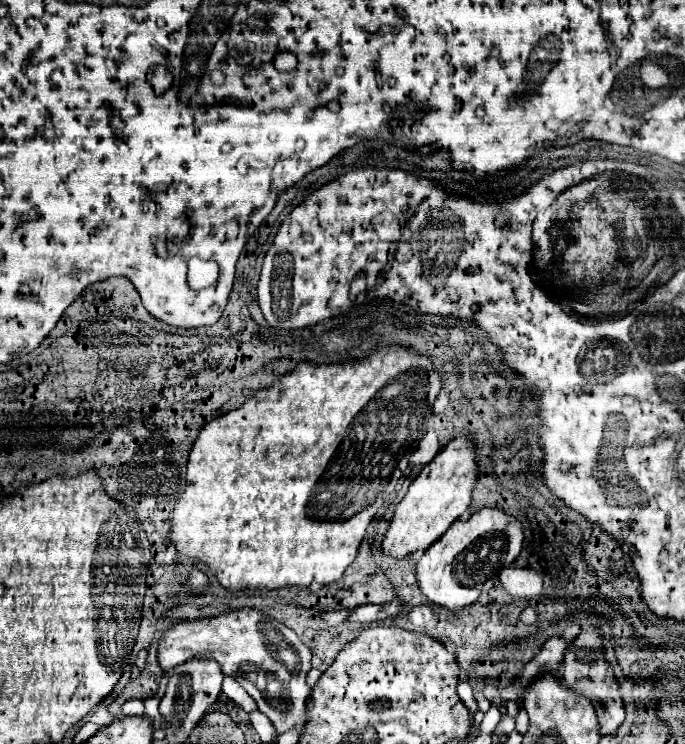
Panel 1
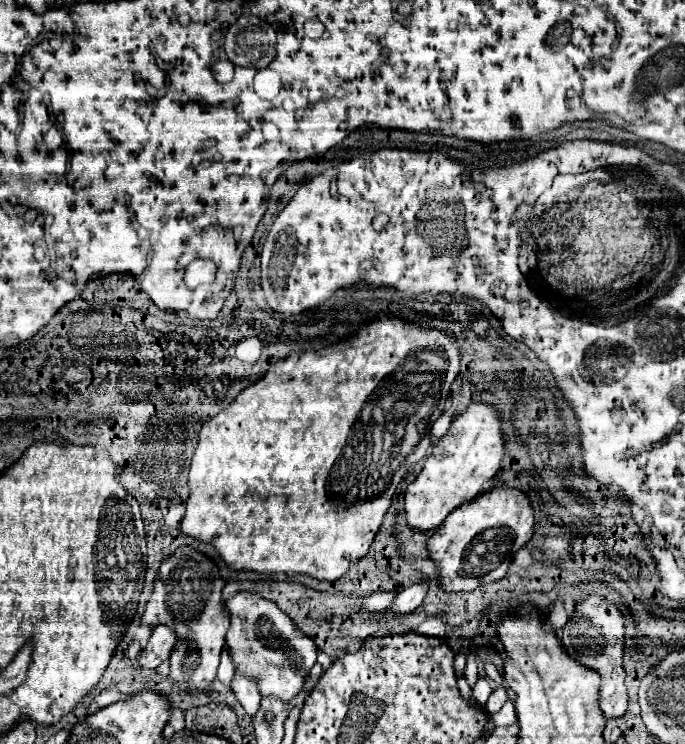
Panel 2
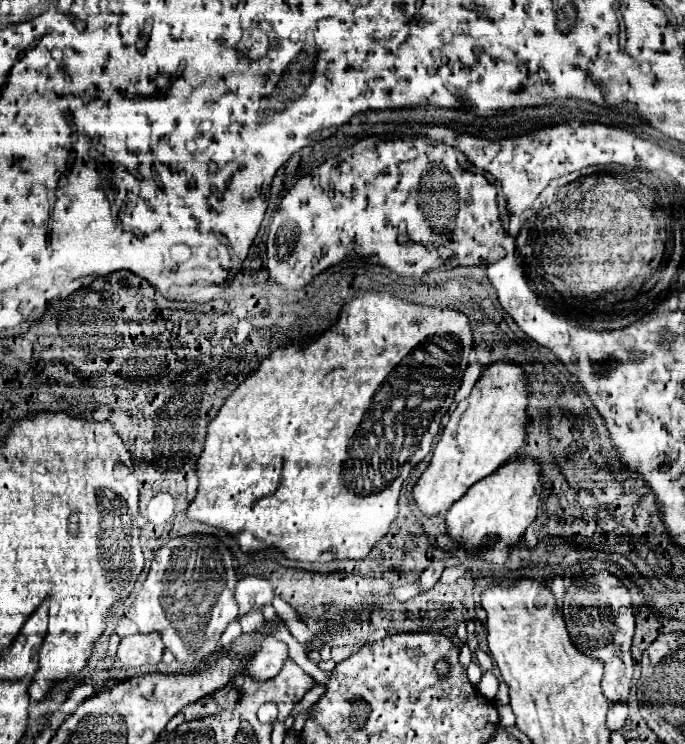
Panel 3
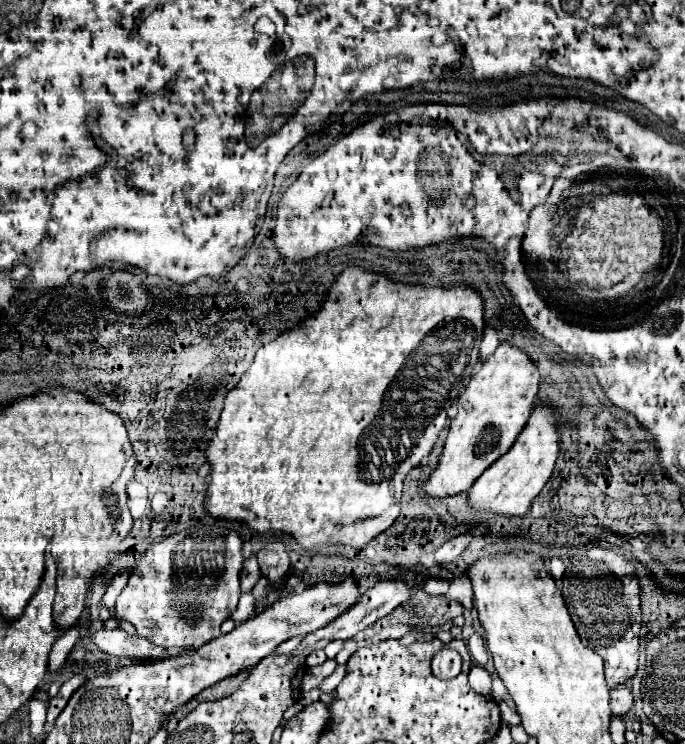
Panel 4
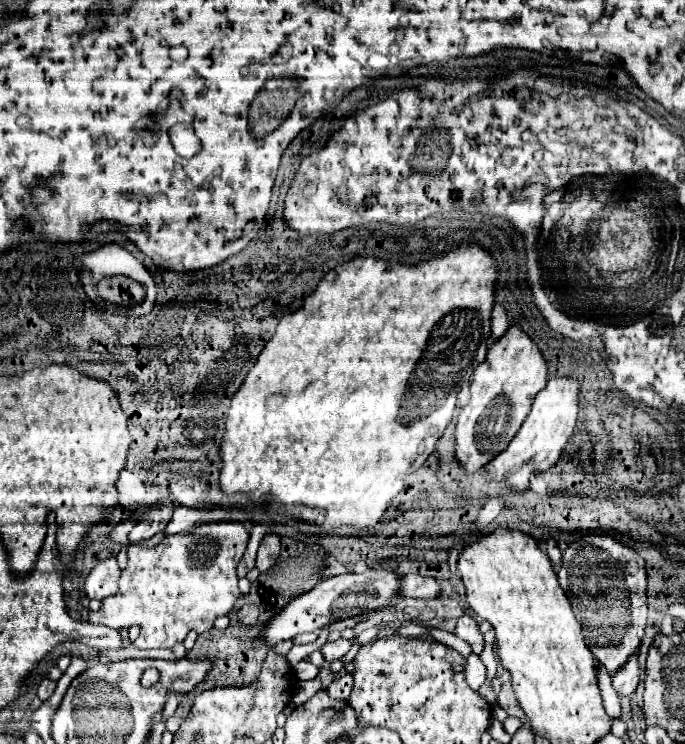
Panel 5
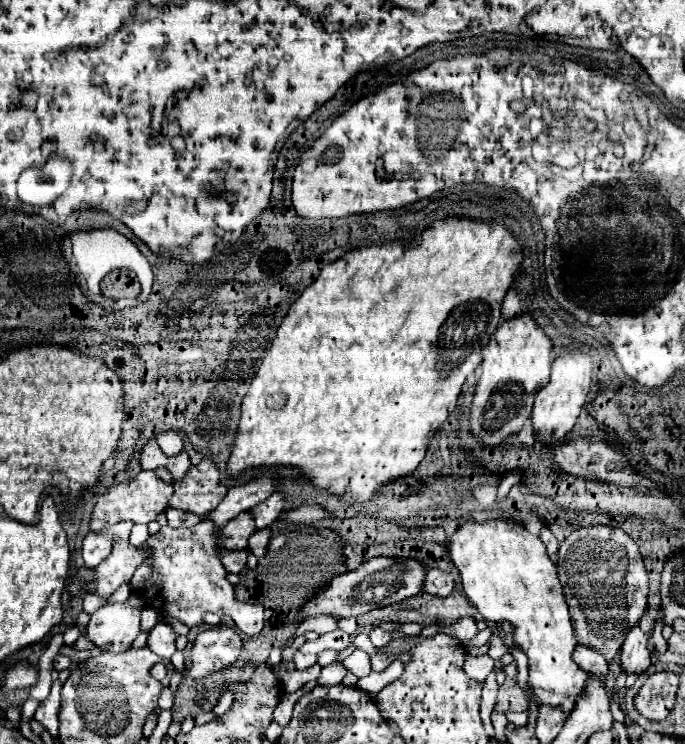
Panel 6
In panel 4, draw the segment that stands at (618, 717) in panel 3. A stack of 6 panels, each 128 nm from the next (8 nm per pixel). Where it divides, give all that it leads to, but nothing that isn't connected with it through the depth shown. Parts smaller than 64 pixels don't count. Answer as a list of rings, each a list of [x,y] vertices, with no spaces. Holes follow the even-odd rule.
[[[624,682],[624,684],[620,684],[612,690],[612,704],[610,706],[612,706],[612,714],[616,714],[616,716],[622,716],[630,710],[630,706],[632,706],[632,686],[628,682]]]

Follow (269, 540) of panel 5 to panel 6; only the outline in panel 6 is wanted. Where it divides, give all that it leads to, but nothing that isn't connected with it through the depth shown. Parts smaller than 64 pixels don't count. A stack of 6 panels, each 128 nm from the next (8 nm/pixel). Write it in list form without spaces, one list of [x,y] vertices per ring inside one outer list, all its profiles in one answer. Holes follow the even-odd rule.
[[[264,528],[264,530],[256,530],[250,540],[248,540],[248,548],[254,552],[254,556],[262,558],[266,548],[268,548],[268,540],[270,540],[270,530]]]

